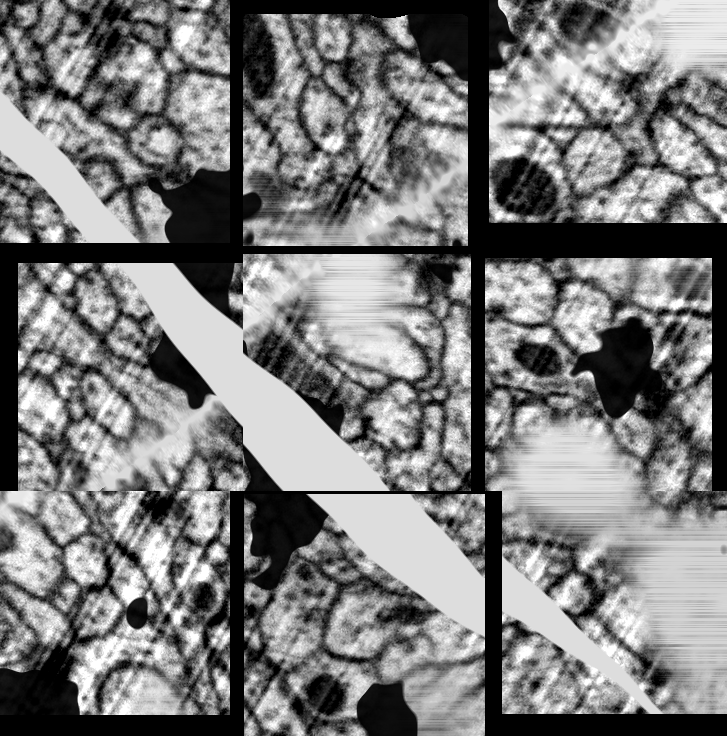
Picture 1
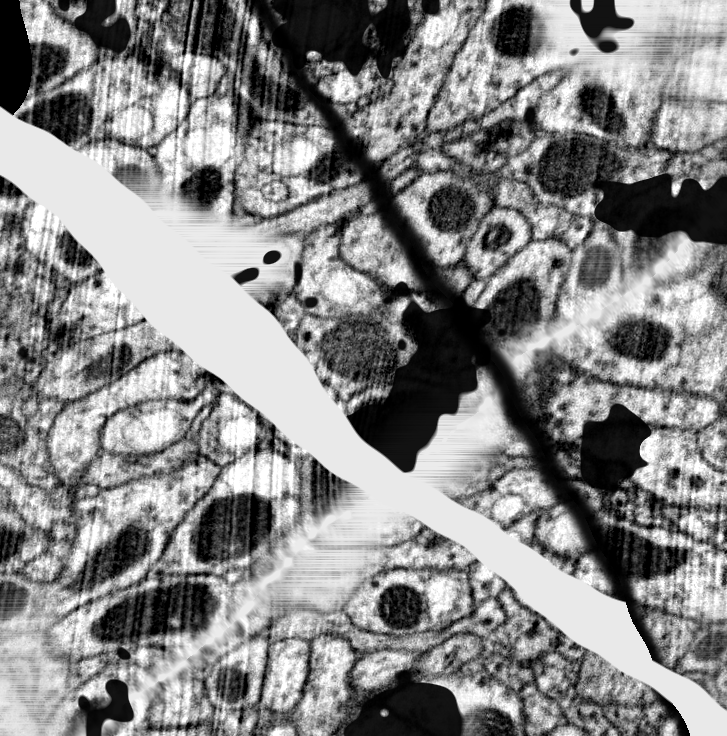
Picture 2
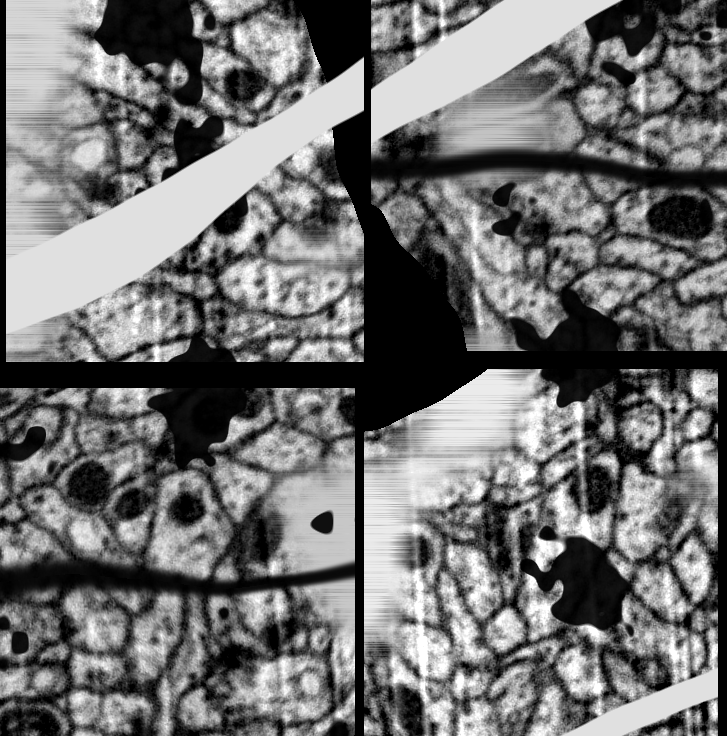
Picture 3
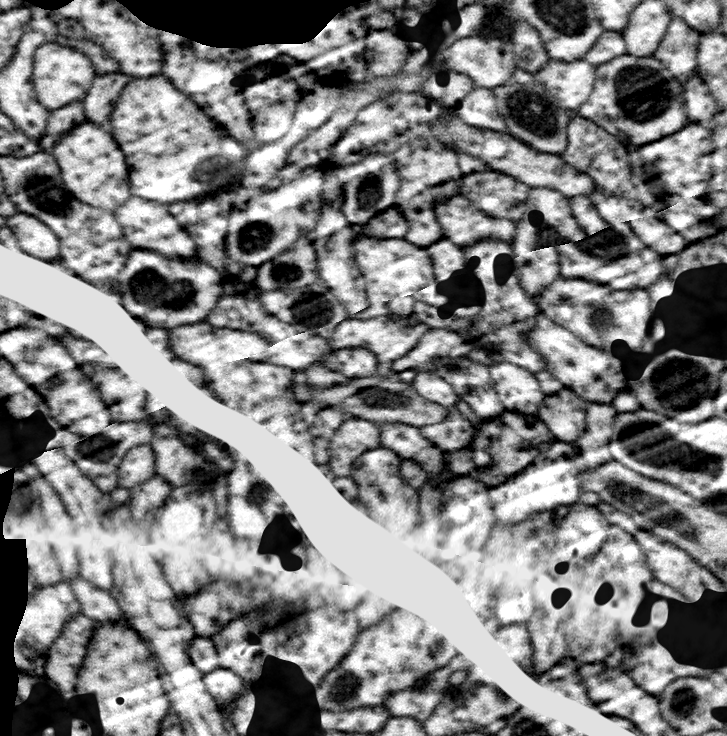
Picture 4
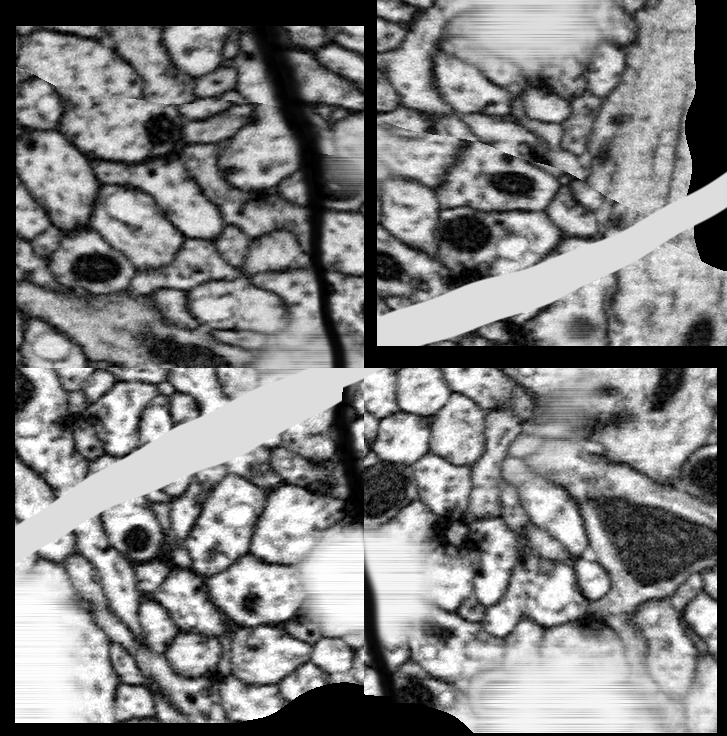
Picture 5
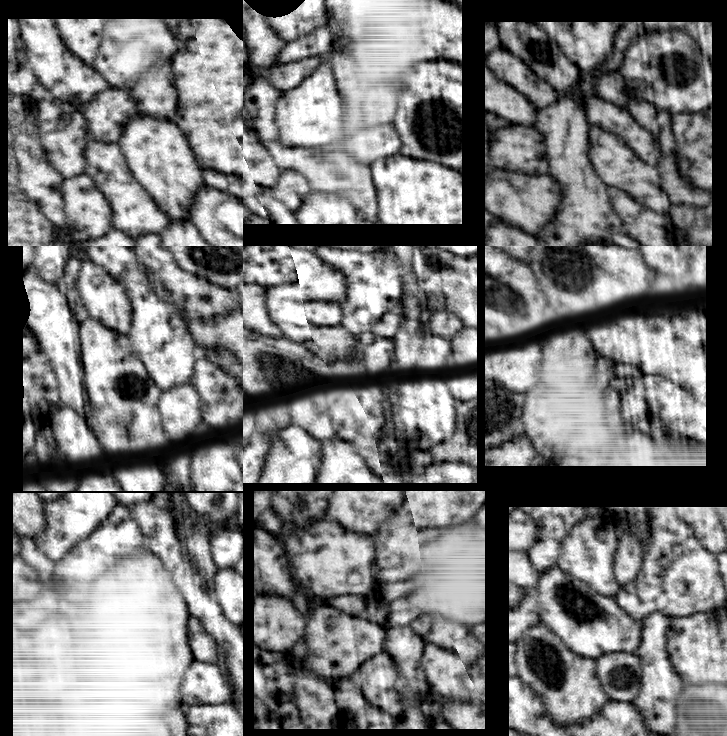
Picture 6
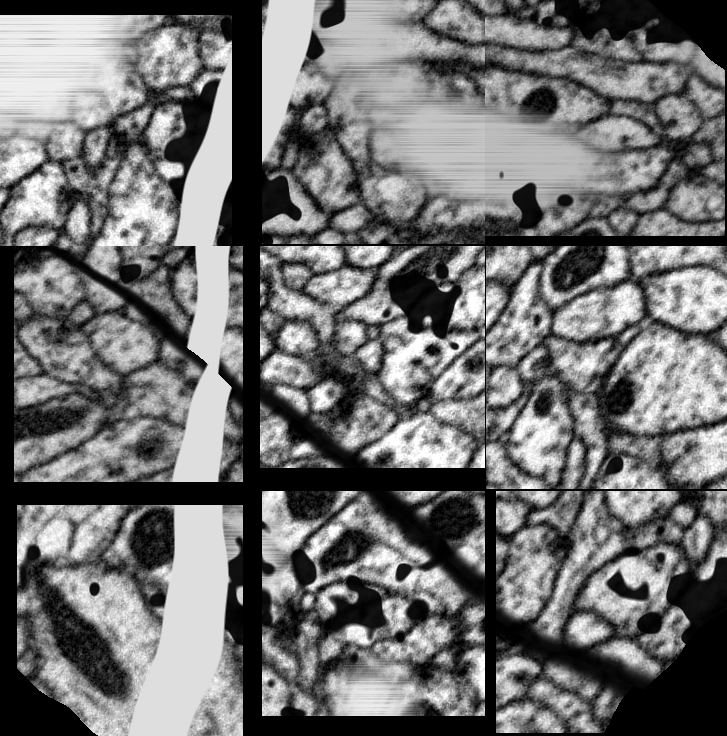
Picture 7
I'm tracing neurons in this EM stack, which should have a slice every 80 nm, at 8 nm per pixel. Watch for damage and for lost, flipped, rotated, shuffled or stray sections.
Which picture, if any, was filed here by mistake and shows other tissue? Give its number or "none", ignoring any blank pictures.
2

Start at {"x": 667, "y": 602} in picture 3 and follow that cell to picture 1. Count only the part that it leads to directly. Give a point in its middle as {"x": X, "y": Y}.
{"x": 364, "y": 622}

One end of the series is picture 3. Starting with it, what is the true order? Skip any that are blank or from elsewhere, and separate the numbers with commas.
3, 4, 7, 6, 5, 1

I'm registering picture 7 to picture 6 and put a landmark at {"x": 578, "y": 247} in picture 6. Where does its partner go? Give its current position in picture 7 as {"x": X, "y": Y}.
{"x": 317, "y": 513}

